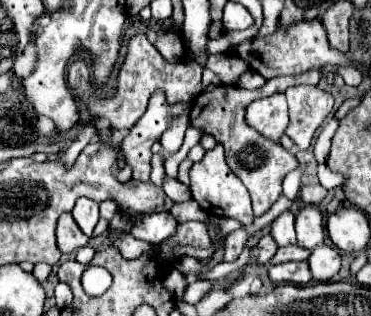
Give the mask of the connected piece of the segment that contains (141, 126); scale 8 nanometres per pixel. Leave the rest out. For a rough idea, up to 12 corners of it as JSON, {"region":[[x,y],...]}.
{"region":[[153,93],[145,115],[121,143],[133,179],[149,181],[151,145],[167,129],[167,115],[183,115]]}

